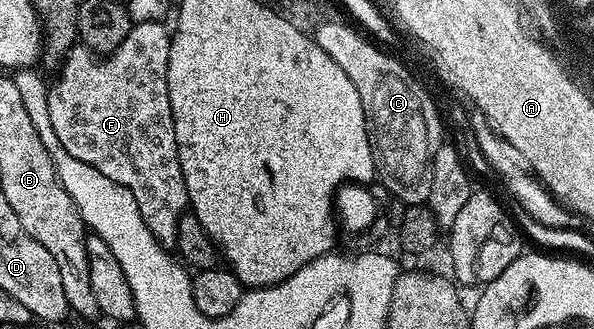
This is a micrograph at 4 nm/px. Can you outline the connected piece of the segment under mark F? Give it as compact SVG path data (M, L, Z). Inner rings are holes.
M164 21L133 22L123 42L104 56L82 44L75 44L61 59L56 71L57 79L48 83L47 116L51 120L51 128L55 128L55 136L59 136L59 144L63 144L63 148L67 148L75 160L91 164L91 168L103 172L107 180L115 180L115 184L127 188L127 192L135 196L143 224L147 224L147 228L162 246L169 248L176 243L177 225L187 213L189 197L179 164L175 124L167 88L171 34L167 26L165 30L165 25Z

